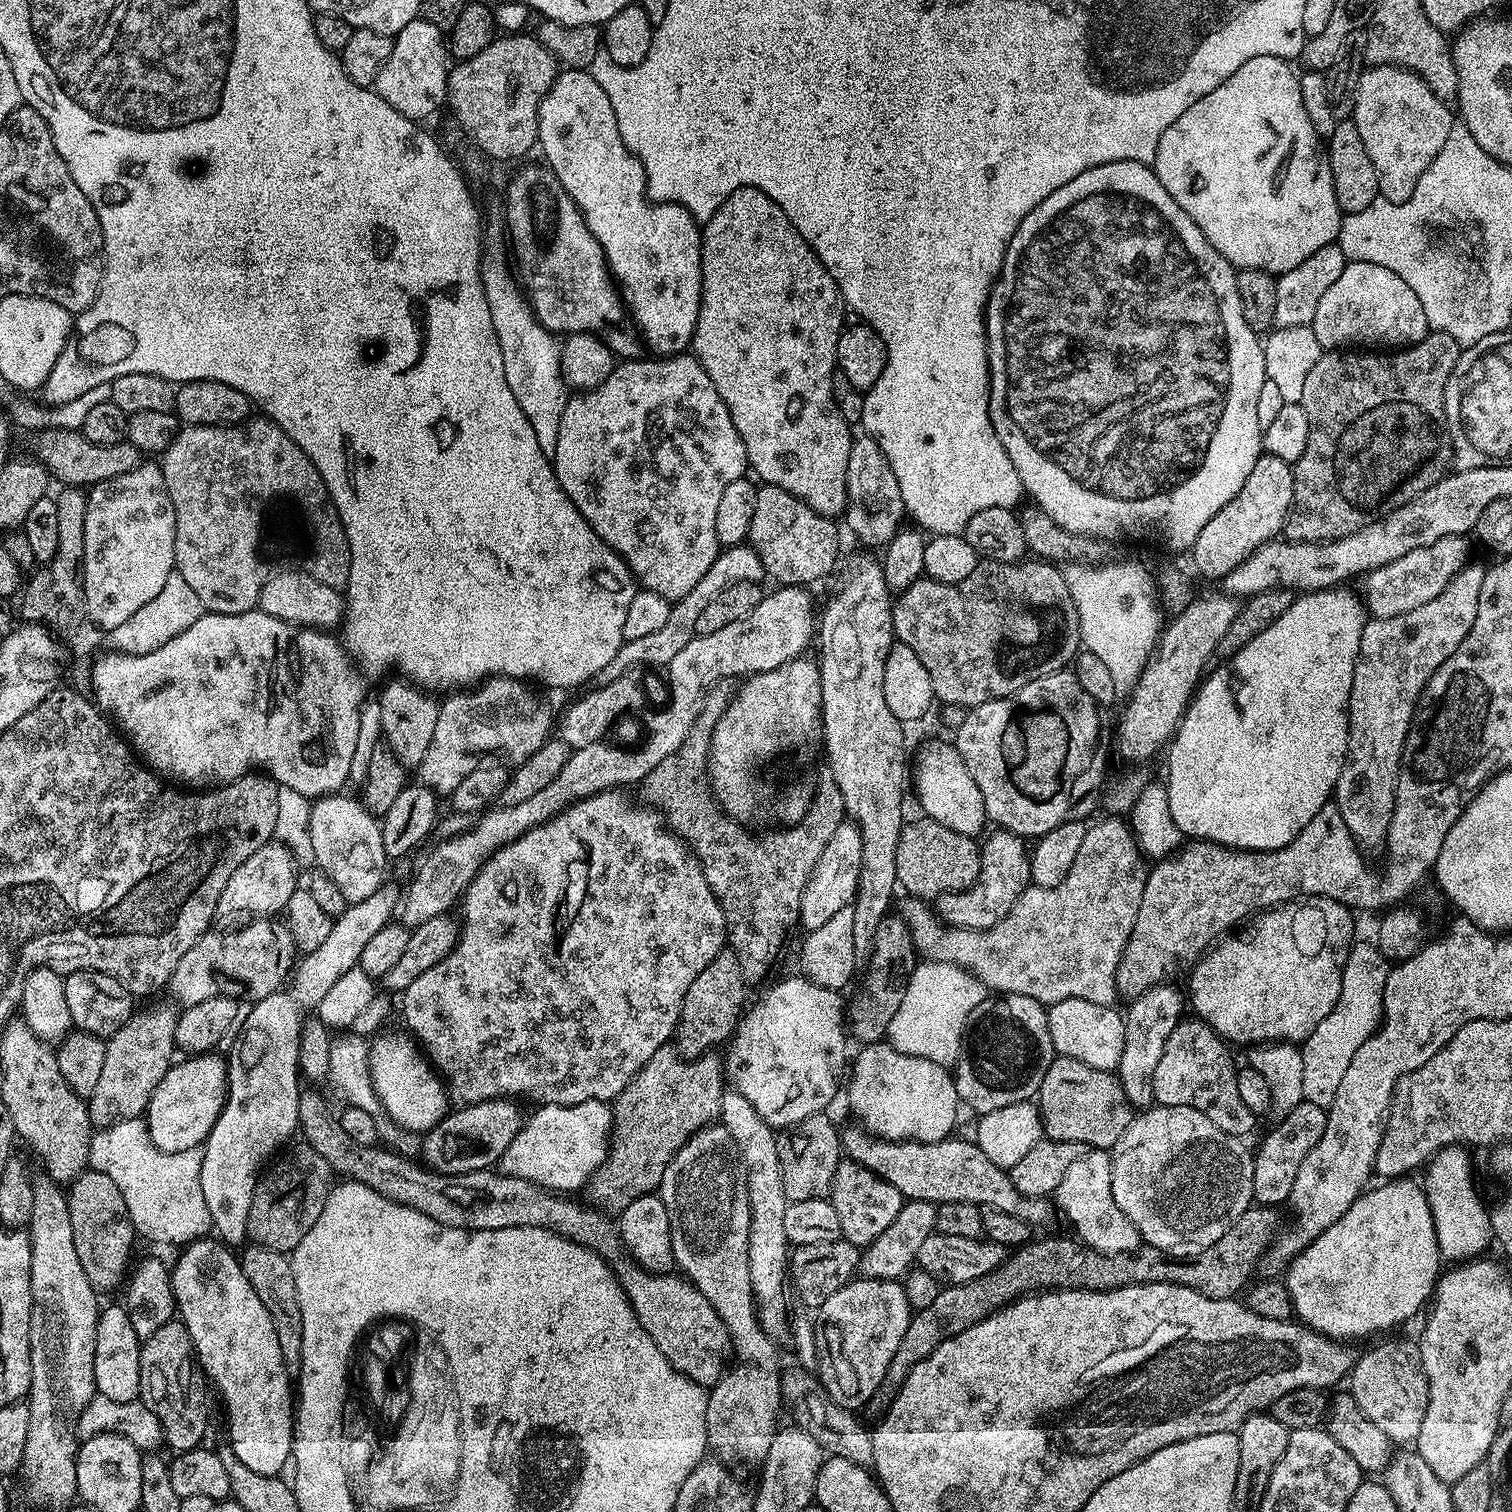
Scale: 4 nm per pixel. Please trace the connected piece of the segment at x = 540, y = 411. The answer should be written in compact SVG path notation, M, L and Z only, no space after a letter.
M503 231L492 236L493 264L482 268L484 293L490 306L490 318L494 322L494 334L502 350L502 370L506 370L506 386L510 386L522 414L530 418L538 446L551 458L558 446L558 426L562 426L562 410L566 403L566 385L560 374L561 341L557 333L548 332L536 320L532 305L526 299L513 269L503 264L506 260L506 236Z

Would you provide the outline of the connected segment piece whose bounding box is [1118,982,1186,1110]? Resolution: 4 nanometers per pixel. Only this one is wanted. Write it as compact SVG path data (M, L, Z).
M1165 982L1151 988L1136 1000L1127 1005L1128 1012L1124 1016L1124 1045L1122 1046L1122 1062L1118 1069L1120 1085L1133 1109L1147 1110L1153 1107L1154 1070L1158 1070L1158 1061L1162 1058L1162 1050L1166 1050L1166 1038L1178 1026L1186 1012L1186 996L1172 985Z

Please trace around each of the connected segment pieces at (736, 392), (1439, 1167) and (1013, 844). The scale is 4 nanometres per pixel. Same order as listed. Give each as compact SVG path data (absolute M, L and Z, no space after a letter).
M757 188L734 190L734 194L730 194L730 198L722 202L722 206L718 206L716 213L703 225L700 234L700 253L702 254L702 294L690 352L699 360L702 370L710 374L710 382L714 382L714 390L718 390L722 402L726 402L726 410L730 410L734 430L738 430L738 438L742 438L742 446L746 446L749 469L753 473L756 471L757 481L773 484L794 494L794 498L806 502L806 506L810 506L818 514L839 517L839 512L841 515L848 503L846 462L850 460L850 446L854 439L854 432L848 421L842 418L832 397L832 374L837 371L838 338L846 324L844 321L846 305L840 298L840 291L834 278L830 278L816 252L801 238L798 230L794 230L794 226L789 224L783 210Z
M1453 1146L1444 1148L1436 1153L1426 1165L1424 1180L1422 1179L1422 1187L1425 1194L1428 1195L1428 1205L1430 1206L1430 1214L1434 1218L1434 1230L1438 1238L1438 1250L1441 1257L1448 1262L1467 1262L1485 1255L1484 1252L1488 1247L1494 1244L1491 1228L1491 1218L1489 1209L1480 1201L1480 1192L1476 1189L1476 1180L1472 1177L1472 1160L1468 1157L1469 1149L1464 1146Z
M1003 830L990 832L980 844L980 869L975 882L964 892L942 894L934 901L934 911L947 927L987 932L1011 914L1014 902L1030 887L1030 848L1025 837Z

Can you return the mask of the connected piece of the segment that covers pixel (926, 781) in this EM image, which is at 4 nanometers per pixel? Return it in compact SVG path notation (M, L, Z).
M955 743L928 744L917 754L916 796L924 811L921 813L927 819L942 822L942 826L950 826L950 830L973 838L985 831L988 815L982 802L982 790L978 790L974 778L970 778L970 770L966 770L966 762L962 762Z

